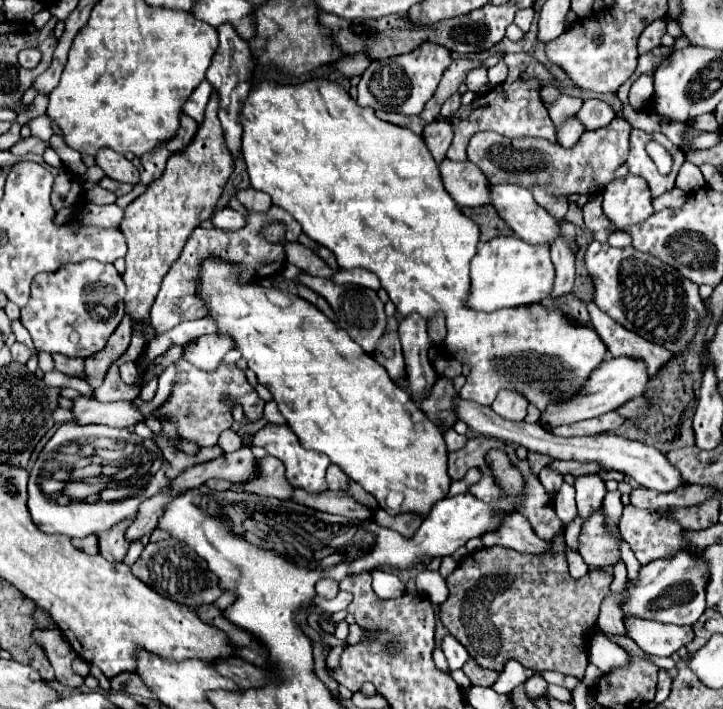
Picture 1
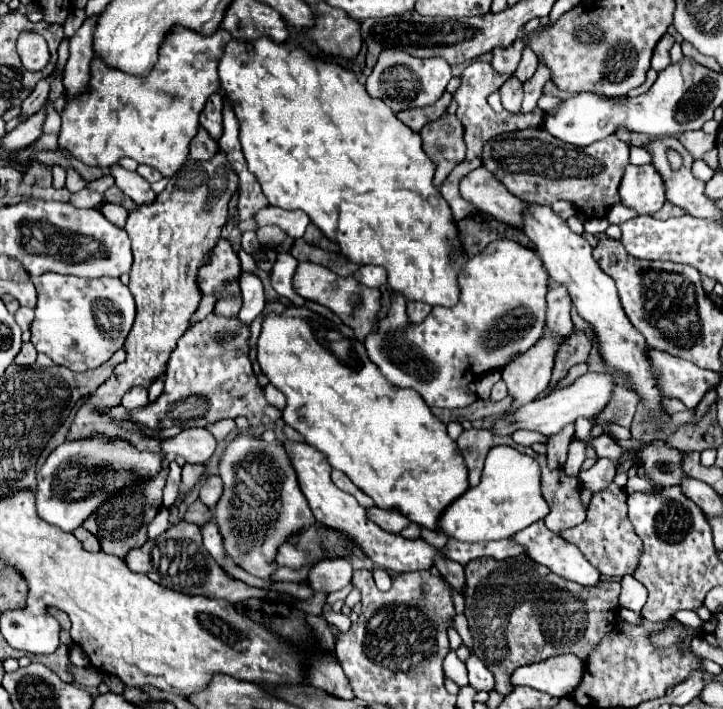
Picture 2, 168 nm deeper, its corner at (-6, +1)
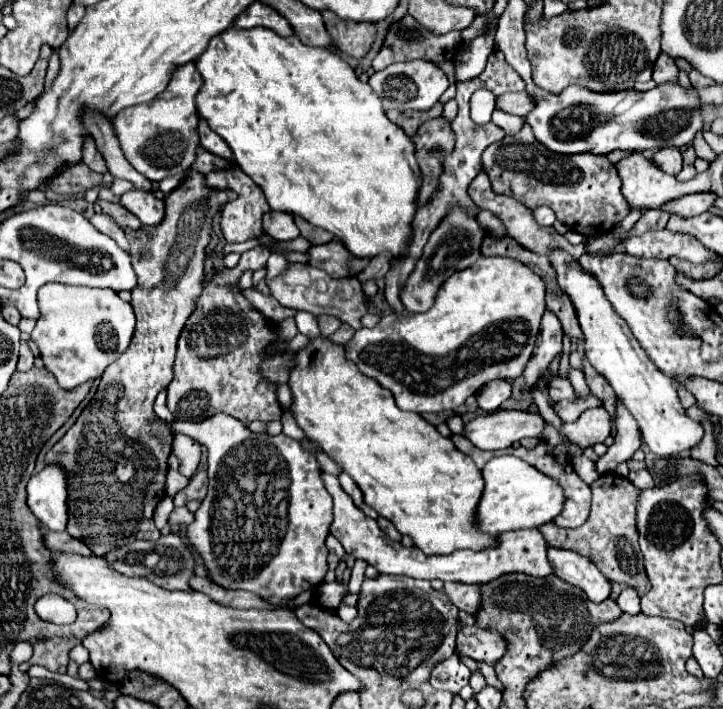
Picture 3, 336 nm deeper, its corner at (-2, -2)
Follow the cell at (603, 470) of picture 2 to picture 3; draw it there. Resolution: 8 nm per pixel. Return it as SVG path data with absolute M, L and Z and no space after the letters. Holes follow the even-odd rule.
M618 402L616 414L618 414L616 416L618 434L614 436L614 444L608 448L604 456L596 460L596 470L600 476L612 474L620 462L630 460L632 454L640 448L640 432L638 432L638 424L632 418L632 414L620 402Z

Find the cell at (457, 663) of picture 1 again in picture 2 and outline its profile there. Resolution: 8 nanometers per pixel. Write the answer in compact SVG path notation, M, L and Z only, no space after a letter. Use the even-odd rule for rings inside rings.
M470 655L470 659L466 661L468 667L468 677L470 677L470 685L476 691L494 691L494 675L486 669L486 665L482 665L482 661L476 655Z

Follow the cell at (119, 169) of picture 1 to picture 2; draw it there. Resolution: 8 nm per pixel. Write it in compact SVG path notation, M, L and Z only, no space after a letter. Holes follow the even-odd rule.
M120 165L110 167L112 177L116 179L116 185L122 189L126 197L130 197L136 205L148 205L156 201L156 193L152 191L150 183L142 179L136 171L126 171Z

